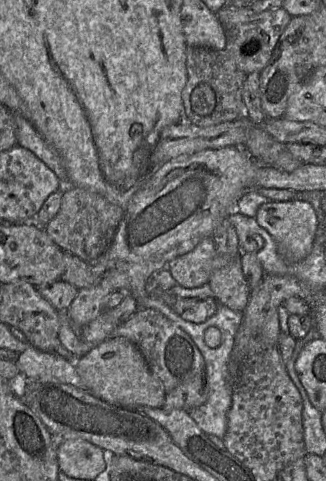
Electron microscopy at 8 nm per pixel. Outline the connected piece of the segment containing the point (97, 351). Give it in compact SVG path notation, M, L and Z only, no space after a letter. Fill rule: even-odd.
M110 337L93 346L74 365L84 389L109 404L157 408L165 402L167 393L161 381L152 373L137 346L124 337Z

